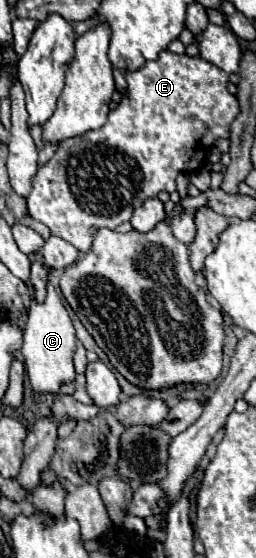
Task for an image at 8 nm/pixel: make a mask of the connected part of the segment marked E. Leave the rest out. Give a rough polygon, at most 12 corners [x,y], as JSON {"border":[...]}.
{"border":[[164,50],[98,132],[38,166],[28,214],[80,252],[176,190],[240,112]]}

